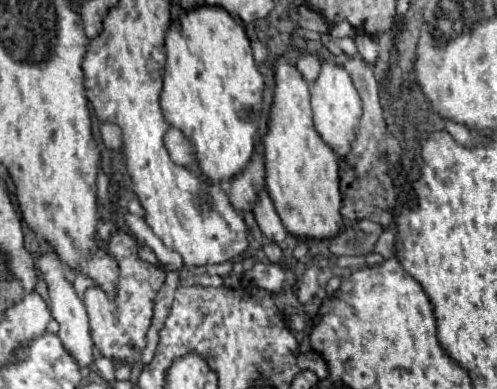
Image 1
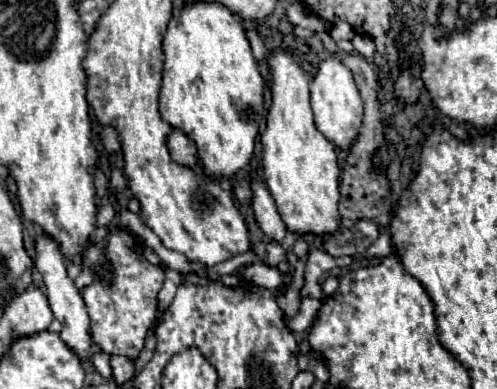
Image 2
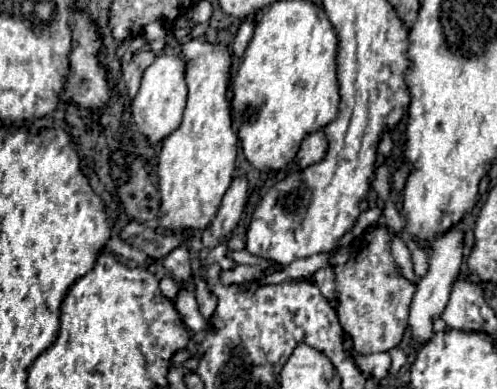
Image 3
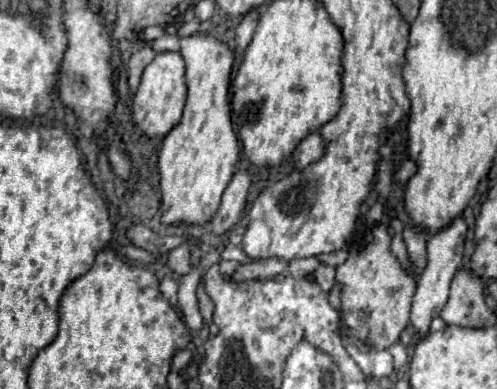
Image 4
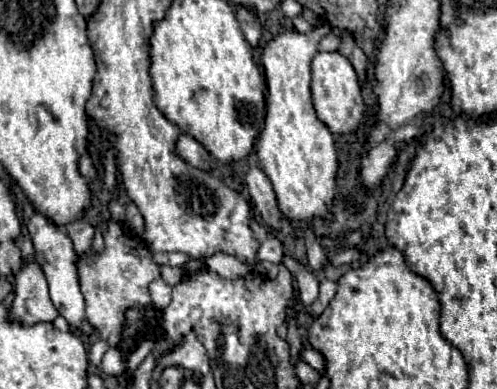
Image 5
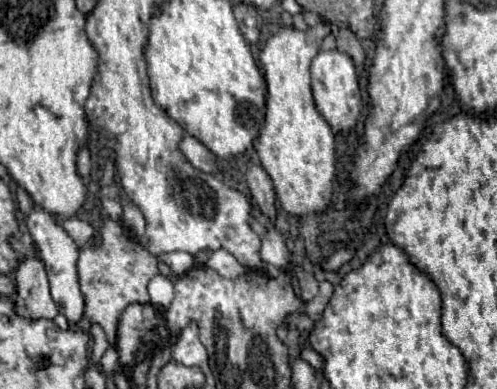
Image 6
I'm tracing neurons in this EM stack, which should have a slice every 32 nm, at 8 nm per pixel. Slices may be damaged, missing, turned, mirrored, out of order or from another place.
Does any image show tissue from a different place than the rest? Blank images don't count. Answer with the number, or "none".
none

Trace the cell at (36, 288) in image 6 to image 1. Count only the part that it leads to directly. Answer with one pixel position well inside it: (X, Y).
(25, 321)

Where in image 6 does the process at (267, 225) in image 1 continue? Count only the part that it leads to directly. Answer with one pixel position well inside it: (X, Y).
(260, 183)

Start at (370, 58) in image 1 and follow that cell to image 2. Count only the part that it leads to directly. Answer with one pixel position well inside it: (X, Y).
(363, 44)

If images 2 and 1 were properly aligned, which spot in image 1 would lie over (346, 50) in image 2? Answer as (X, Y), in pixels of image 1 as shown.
(346, 50)

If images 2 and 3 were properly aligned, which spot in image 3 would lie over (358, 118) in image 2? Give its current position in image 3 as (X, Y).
(138, 118)

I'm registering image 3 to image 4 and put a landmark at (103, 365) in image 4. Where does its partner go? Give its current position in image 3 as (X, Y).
(103, 365)

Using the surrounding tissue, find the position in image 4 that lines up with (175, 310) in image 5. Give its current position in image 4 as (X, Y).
(321, 310)

